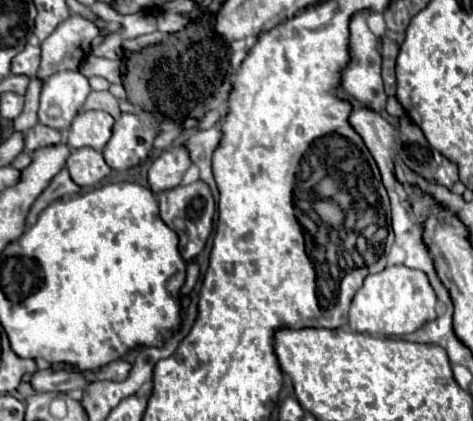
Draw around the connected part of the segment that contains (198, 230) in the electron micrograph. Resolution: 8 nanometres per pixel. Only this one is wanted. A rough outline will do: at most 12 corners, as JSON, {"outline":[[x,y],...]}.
{"outline":[[204,180],[156,194],[160,218],[194,260],[212,232],[216,202]]}

